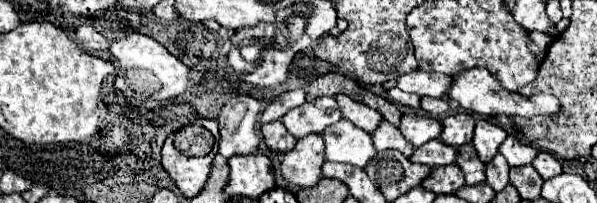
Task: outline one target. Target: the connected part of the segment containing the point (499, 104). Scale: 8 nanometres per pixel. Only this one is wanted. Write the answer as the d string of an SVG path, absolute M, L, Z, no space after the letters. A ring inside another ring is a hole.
M471 68L471 70L463 70L461 74L457 74L453 78L451 90L447 90L447 98L455 100L459 104L459 108L463 108L465 112L471 114L479 114L479 116L487 116L493 118L495 114L519 114L525 118L537 116L537 114L555 114L559 112L559 100L555 96L549 94L533 94L533 96L521 96L519 92L511 92L507 90L503 84L499 84L499 80L483 68Z

